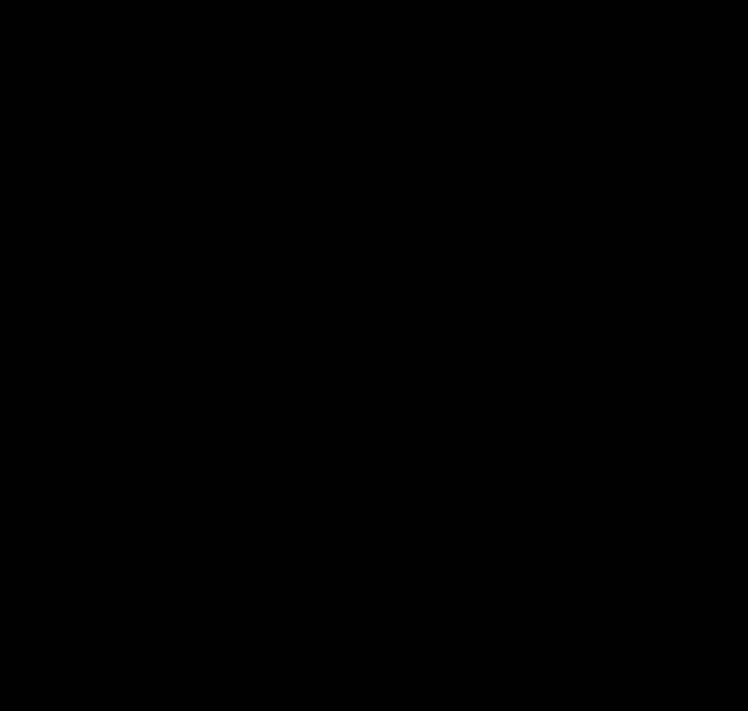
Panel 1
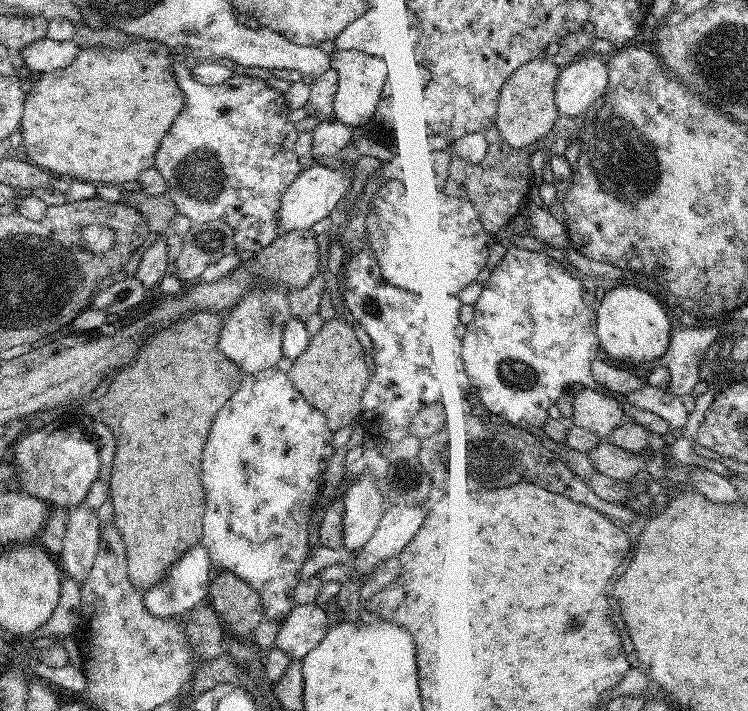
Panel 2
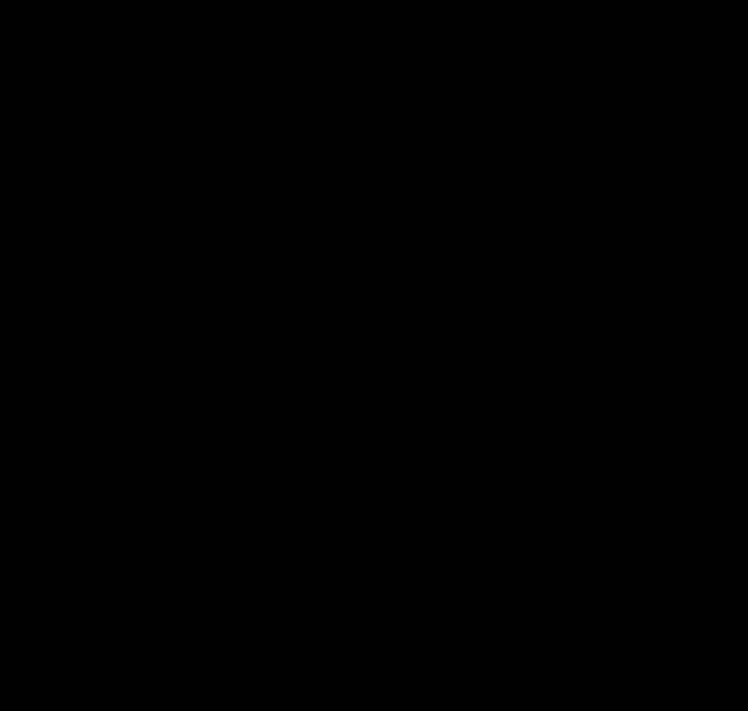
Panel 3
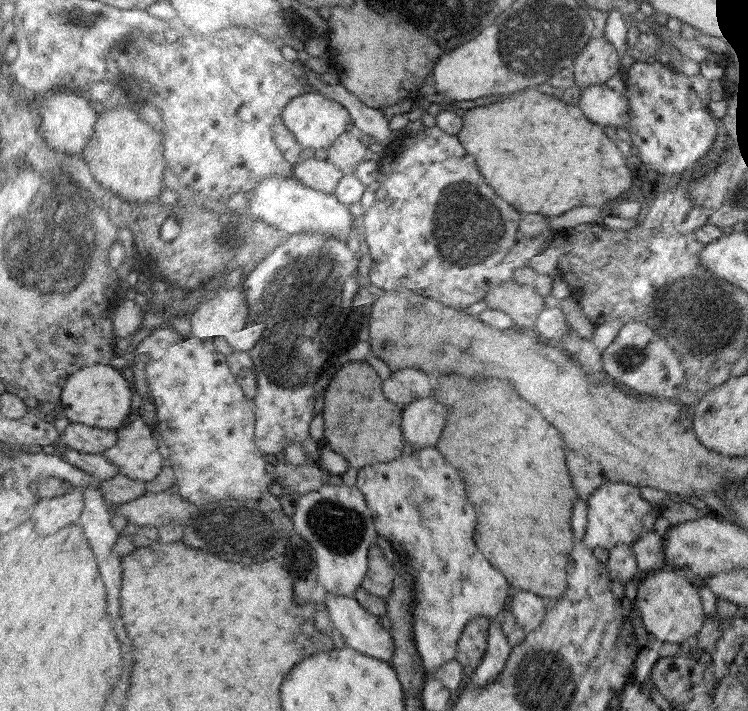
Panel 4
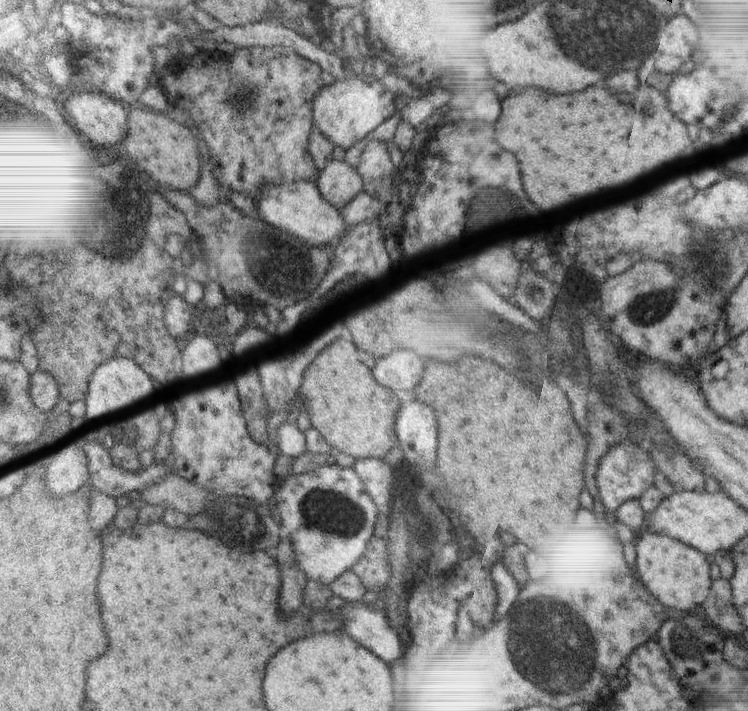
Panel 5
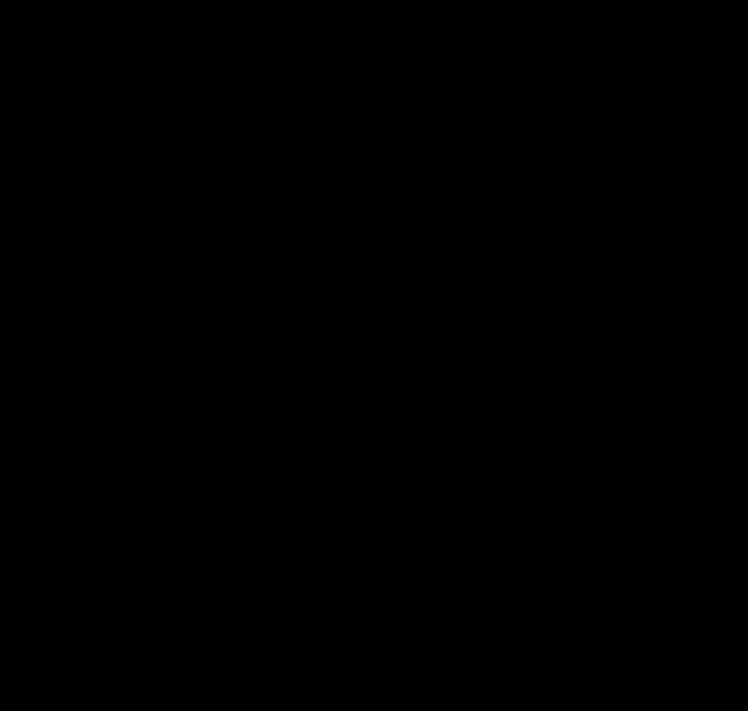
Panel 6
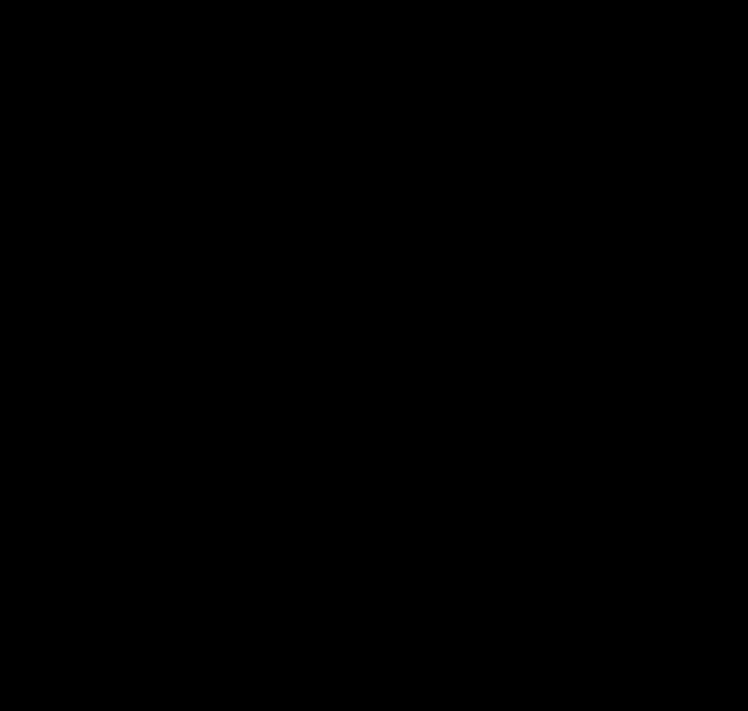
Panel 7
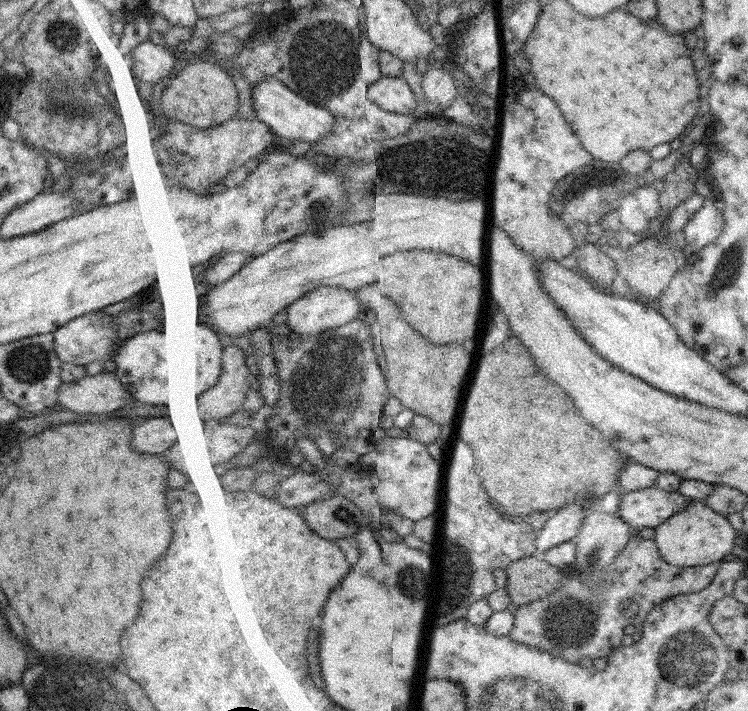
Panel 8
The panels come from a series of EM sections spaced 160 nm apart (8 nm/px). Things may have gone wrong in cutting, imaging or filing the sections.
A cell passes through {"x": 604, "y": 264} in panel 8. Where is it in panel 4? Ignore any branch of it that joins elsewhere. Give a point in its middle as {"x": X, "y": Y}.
{"x": 517, "y": 299}

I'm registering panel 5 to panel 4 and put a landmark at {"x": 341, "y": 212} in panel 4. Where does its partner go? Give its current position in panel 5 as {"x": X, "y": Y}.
{"x": 366, "y": 238}

